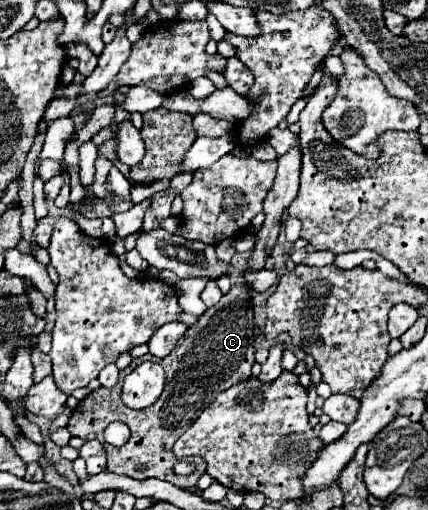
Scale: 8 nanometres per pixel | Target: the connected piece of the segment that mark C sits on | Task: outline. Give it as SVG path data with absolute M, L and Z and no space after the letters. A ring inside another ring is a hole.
M244 281L234 283L232 289L214 307L206 309L206 313L188 327L182 341L178 341L178 345L174 347L174 353L160 359L160 365L166 371L166 387L162 397L158 397L158 403L146 409L130 409L122 405L122 385L118 381L118 385L114 385L112 389L102 387L102 397L106 397L106 401L102 401L102 405L94 405L94 409L86 409L86 413L82 413L86 399L82 399L68 421L68 429L72 435L84 441L102 441L104 427L112 421L122 421L132 431L128 443L122 447L112 447L102 441L108 453L108 471L130 475L134 479L156 477L170 481L180 489L192 489L204 469L194 469L192 475L176 475L172 469L176 463L176 459L172 457L172 445L178 435L184 433L186 427L216 399L218 393L250 377L250 369L254 365L254 311L250 287L246 287Z

